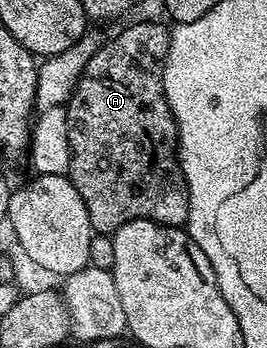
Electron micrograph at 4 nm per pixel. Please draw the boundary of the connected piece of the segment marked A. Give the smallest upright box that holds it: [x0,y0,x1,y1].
[64,23,189,235]

